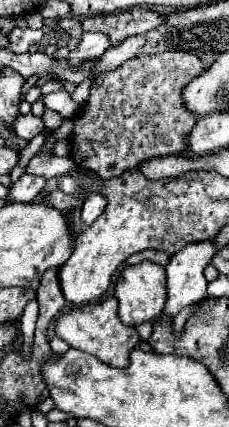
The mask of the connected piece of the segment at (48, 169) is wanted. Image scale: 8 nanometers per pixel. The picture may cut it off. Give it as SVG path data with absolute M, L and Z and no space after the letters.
M39 151L31 158L31 162L27 164L25 172L31 172L31 174L45 174L45 178L48 180L53 177L61 176L75 168L77 168L77 165L71 157L58 158L50 152Z

